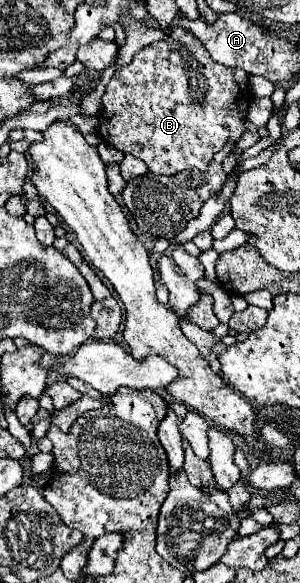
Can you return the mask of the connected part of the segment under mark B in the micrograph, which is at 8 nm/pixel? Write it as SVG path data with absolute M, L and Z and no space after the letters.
M173 30L165 40L139 50L131 64L123 66L117 76L105 88L103 110L99 114L97 134L109 146L141 158L153 174L177 174L187 168L207 170L213 154L223 148L229 140L239 140L245 132L243 122L247 120L247 108L251 102L249 76L241 68L225 68L209 56L205 46L185 34L185 30Z

